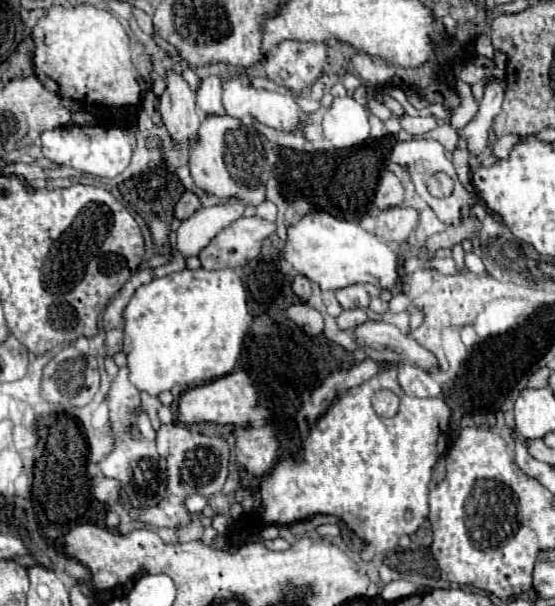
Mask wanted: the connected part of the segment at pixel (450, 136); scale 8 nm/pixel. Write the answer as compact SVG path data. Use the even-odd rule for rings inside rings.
M441 123L439 129L433 129L433 131L425 133L423 139L435 139L435 141L439 141L447 151L455 151L455 149L457 149L459 135L457 135L457 131L455 131L451 125Z

